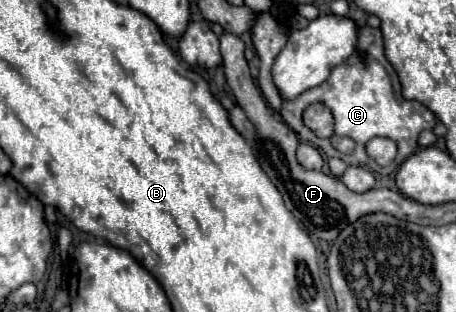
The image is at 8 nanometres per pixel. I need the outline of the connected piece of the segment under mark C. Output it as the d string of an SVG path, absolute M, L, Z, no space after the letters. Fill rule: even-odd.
M363 26L357 32L355 62L347 62L347 64L335 66L333 72L331 72L331 76L323 84L319 84L319 86L307 90L307 92L303 92L295 100L285 100L283 102L283 108L281 108L281 116L283 116L285 124L289 128L293 128L293 132L297 132L297 136L301 140L311 142L323 154L337 156L337 158L341 158L349 166L367 166L367 168L371 168L373 172L377 172L381 176L389 176L393 170L397 170L401 166L401 162L409 154L413 154L413 150L417 148L419 134L423 130L433 130L435 124L437 124L435 114L429 108L425 108L421 102L405 100L405 98L397 96L397 92L393 88L393 80L391 80L389 70L391 70L391 66L389 66L389 62L385 58L385 52L383 52L383 36L381 36L381 30ZM313 102L323 102L327 108L331 108L333 118L335 118L335 134L337 136L349 136L349 138L355 140L355 152L353 154L341 154L341 152L333 150L333 146L331 146L329 140L317 138L309 128L303 126L301 114ZM377 136L391 138L397 144L397 148L399 148L395 162L389 164L389 166L385 166L385 168L377 166L365 154L365 144L371 138L377 138Z

